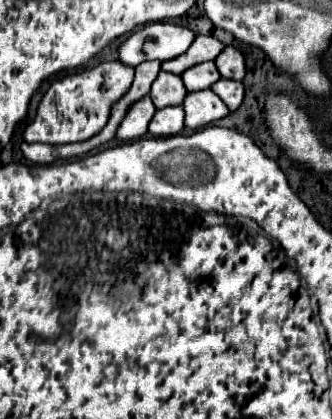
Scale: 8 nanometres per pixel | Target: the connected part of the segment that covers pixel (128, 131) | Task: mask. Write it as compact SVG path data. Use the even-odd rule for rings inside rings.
M144 96L138 102L134 102L128 108L124 120L120 122L120 126L116 130L116 138L120 138L120 140L136 140L142 134L146 134L148 132L148 122L152 120L154 112L156 112L156 108L154 108L150 96Z

